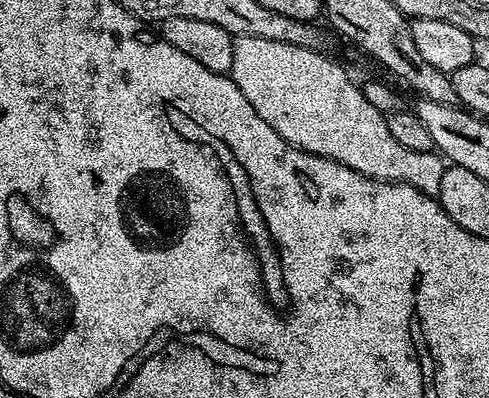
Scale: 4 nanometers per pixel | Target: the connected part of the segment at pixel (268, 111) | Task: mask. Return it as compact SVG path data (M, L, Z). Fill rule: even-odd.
M236 37L232 47L234 57L230 76L233 83L238 91L242 91L242 95L246 95L246 99L250 99L250 107L254 107L254 111L258 111L258 115L262 115L262 119L266 119L266 123L270 123L270 127L274 127L274 131L278 131L278 135L282 135L288 145L338 161L376 181L393 181L429 195L439 194L446 168L445 158L435 151L406 151L406 147L402 147L402 143L398 143L388 133L385 114L366 103L363 88L348 78L347 71L338 62L323 57L323 52L315 49L294 47L290 43L257 37Z

